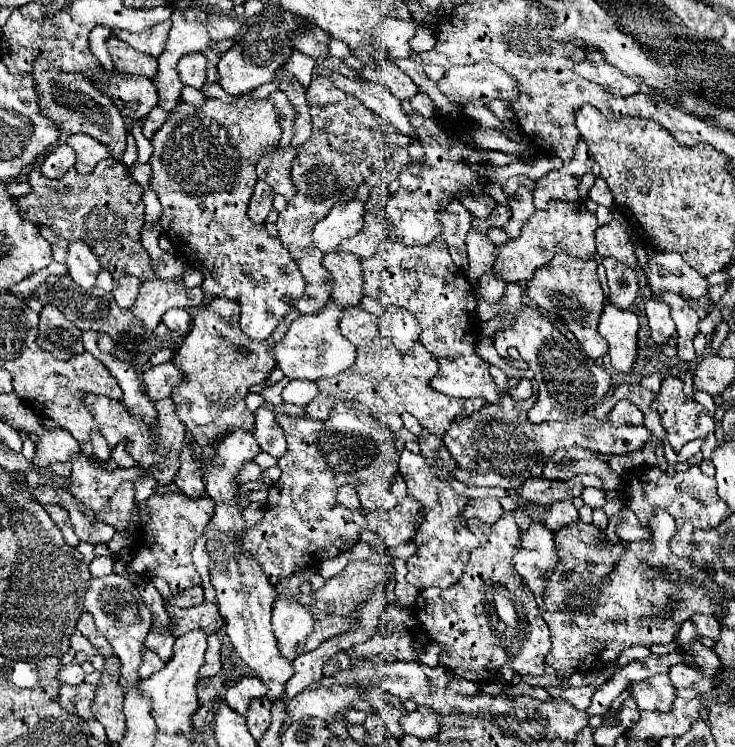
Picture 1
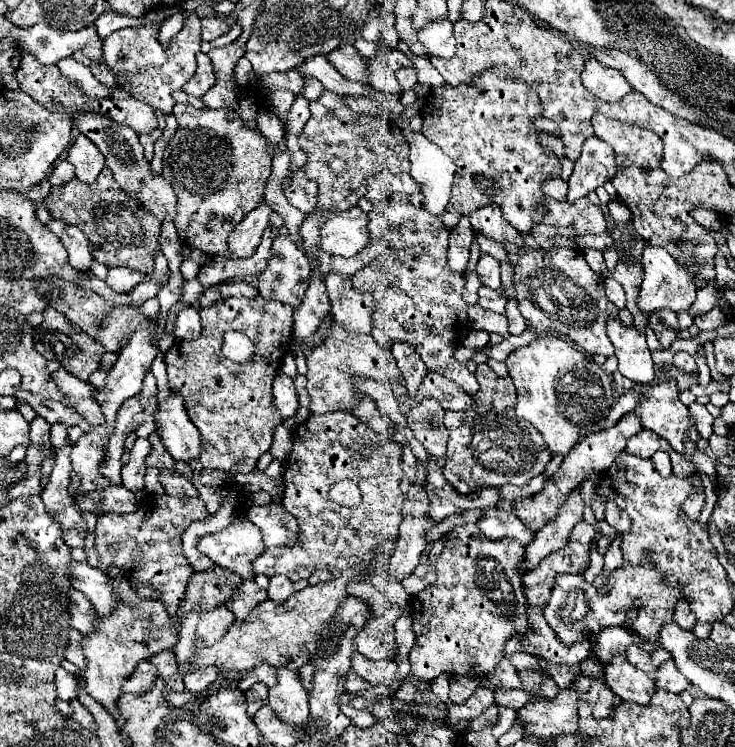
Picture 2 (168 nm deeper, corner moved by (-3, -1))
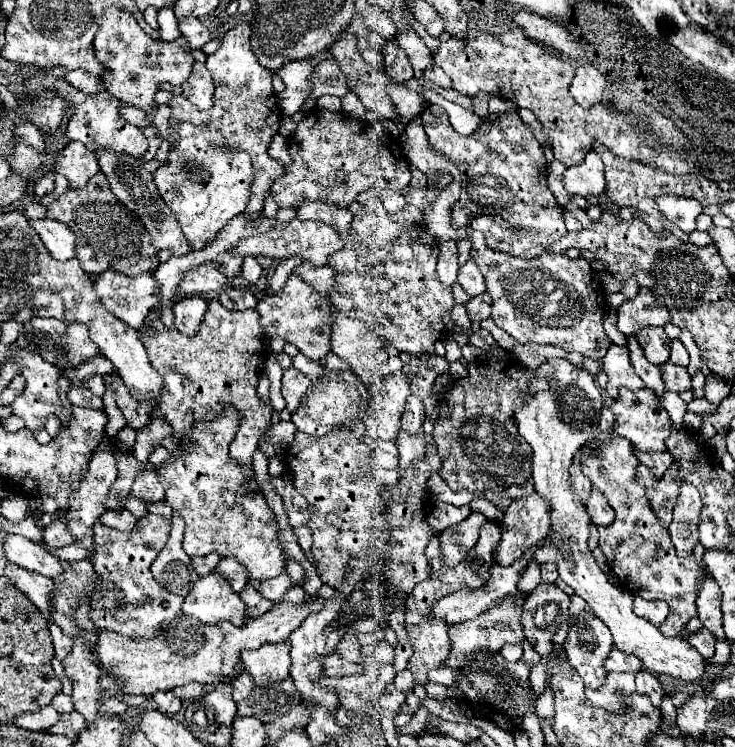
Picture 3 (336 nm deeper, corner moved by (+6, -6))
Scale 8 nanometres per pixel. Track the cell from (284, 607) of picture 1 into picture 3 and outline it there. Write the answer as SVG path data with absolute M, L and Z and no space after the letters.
M282 572L278 578L270 578L270 580L264 580L264 582L260 584L262 596L266 596L268 600L272 600L272 602L276 602L276 604L282 602L282 596L284 596L284 592L286 592L288 588L290 588L290 578L288 578L286 572Z

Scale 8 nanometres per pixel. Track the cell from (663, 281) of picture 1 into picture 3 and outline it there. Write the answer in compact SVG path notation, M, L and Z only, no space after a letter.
M638 290L638 294L618 308L616 328L628 338L636 336L642 328L664 326L670 320L666 306L662 306L650 290Z

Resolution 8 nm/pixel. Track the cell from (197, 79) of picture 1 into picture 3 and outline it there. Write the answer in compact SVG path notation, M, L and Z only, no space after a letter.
M194 62L192 74L186 84L182 86L172 86L172 84L160 84L160 90L168 90L172 94L188 98L192 104L198 108L210 108L212 106L212 96L214 96L214 84L208 68L202 62Z

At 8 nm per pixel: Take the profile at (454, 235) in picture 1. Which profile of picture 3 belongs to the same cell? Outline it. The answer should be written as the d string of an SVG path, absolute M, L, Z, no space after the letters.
M442 242L440 244L440 256L438 256L438 278L444 286L456 284L458 274L458 252L456 242Z

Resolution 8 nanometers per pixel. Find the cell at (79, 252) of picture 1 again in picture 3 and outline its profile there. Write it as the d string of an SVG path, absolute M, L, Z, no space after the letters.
M40 218L40 220L30 220L30 226L38 232L40 240L44 242L44 246L50 250L50 254L56 260L64 262L64 260L70 260L76 256L74 234L62 222L56 222L50 218Z

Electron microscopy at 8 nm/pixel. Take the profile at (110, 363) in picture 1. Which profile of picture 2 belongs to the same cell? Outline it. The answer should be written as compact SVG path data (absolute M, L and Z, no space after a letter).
M155 429L147 439L149 439L149 443L151 443L151 453L147 455L145 463L147 463L147 465L153 465L153 467L157 467L157 469L161 469L161 467L173 469L175 461L173 461L173 457L167 453L167 449L165 449L161 437L159 437L159 429Z

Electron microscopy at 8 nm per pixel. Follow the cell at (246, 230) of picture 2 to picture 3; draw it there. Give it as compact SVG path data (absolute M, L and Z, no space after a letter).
M212 262L194 270L188 270L182 276L182 282L178 286L178 290L186 296L192 294L208 294L208 292L216 292L220 288L226 286L226 276L218 270L218 266L214 266Z

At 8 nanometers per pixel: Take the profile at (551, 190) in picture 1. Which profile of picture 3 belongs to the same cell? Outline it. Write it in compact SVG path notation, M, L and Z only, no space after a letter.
M590 150L582 164L572 166L564 174L564 188L568 194L590 196L590 194L604 194L606 180L604 180L604 164L594 150Z

